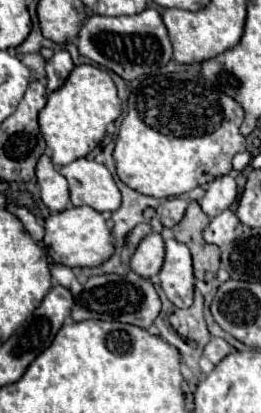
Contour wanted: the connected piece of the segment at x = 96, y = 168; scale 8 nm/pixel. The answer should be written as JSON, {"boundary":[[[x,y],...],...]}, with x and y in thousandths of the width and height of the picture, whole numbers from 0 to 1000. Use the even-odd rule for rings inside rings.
{"boundary":[[[299,383],[238,402],[230,421],[261,436],[276,499],[345,499],[375,513],[437,513],[460,504],[467,470],[398,397]]]}

